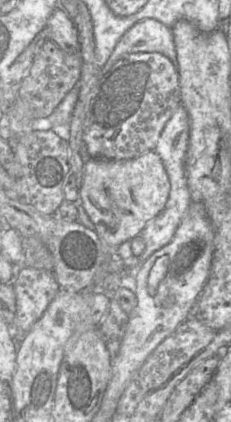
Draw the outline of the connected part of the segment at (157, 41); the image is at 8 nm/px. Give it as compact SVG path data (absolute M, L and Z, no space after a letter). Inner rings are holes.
M147 18L135 23L122 35L102 67L103 72L108 71L123 55L138 52L161 53L177 67L177 54L172 28L156 19Z

